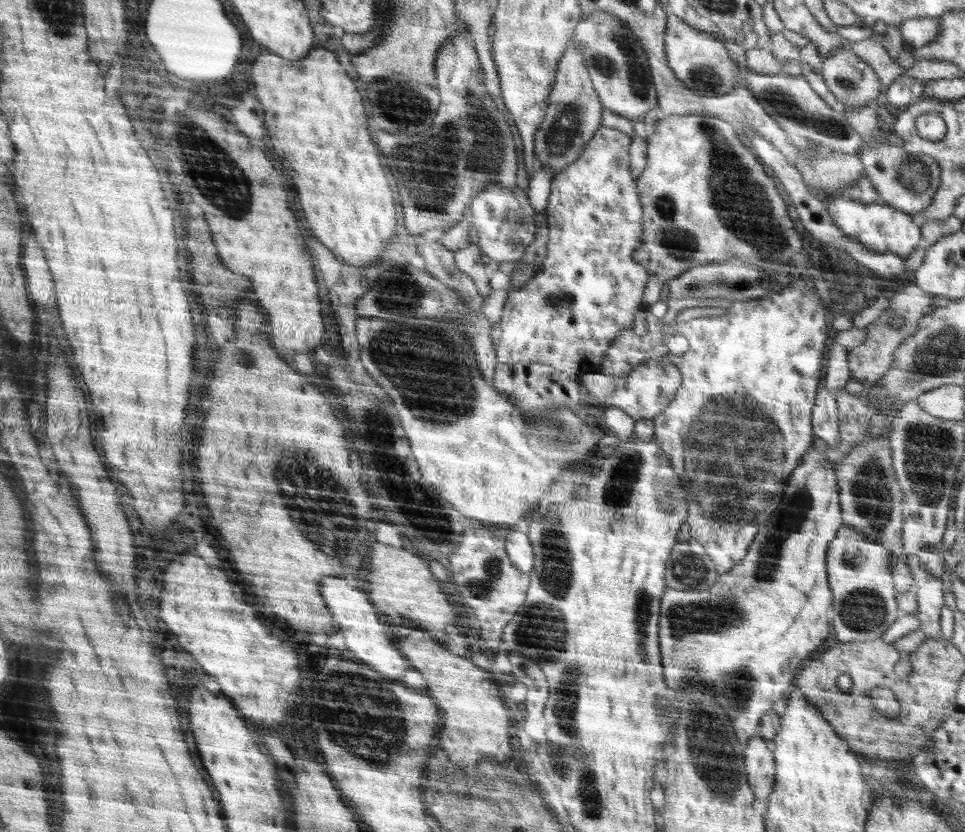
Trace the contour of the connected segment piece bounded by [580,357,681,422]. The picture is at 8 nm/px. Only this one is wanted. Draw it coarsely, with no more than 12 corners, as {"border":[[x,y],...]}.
{"border":[[651,359],[613,378],[599,370],[581,383],[605,408],[635,422],[654,419],[676,396],[679,371]]}

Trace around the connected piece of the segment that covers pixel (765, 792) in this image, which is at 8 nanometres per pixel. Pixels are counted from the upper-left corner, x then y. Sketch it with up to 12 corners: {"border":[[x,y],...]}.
{"border":[[759,735],[744,746],[756,798],[775,790],[775,757]]}

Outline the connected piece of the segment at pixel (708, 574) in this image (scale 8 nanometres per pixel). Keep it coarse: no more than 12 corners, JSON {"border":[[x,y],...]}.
{"border":[[689,537],[672,549],[668,587],[705,591],[719,571]]}

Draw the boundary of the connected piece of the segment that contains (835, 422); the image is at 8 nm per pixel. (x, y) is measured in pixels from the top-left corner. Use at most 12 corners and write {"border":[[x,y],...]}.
{"border":[[819,386],[812,426],[815,437],[840,441],[838,400]]}

